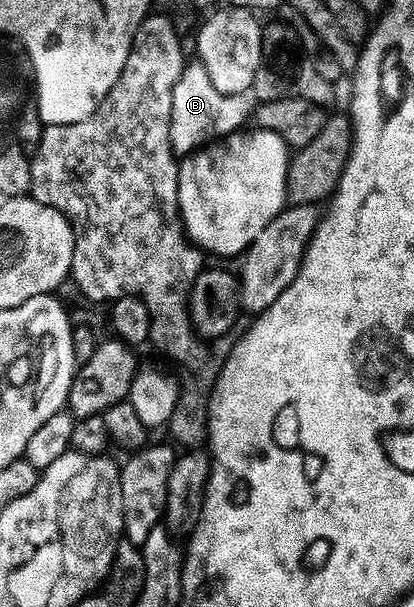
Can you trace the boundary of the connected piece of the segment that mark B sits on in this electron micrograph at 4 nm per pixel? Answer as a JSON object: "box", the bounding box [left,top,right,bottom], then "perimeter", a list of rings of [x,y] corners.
{"box":[170,62,252,154],"perimeter":[[[199,62],[187,63],[172,90],[172,122],[170,141],[175,154],[195,152],[203,144],[213,144],[223,136],[239,131],[252,116],[252,104],[245,95],[221,93],[212,86],[208,71]]]}

